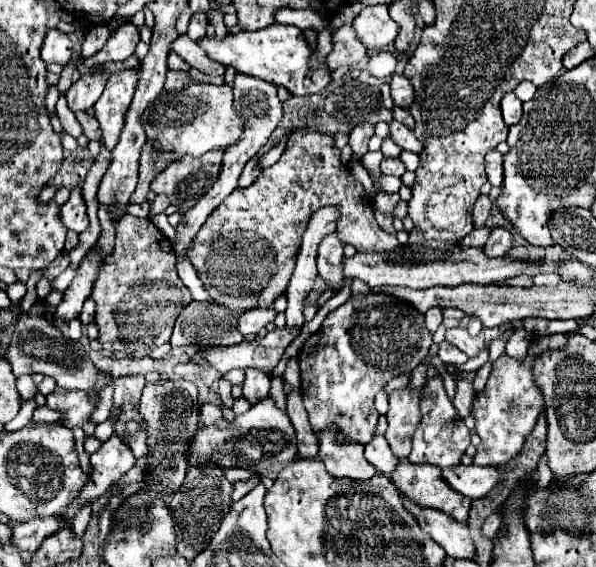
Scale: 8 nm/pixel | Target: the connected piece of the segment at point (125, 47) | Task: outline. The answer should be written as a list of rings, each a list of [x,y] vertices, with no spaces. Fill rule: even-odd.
[[[129,22],[125,26],[119,26],[111,34],[107,44],[95,56],[83,60],[83,64],[79,66],[81,74],[93,72],[93,66],[99,66],[107,60],[127,60],[129,56],[135,54],[135,48],[137,48],[139,42],[141,42],[141,36],[139,36],[139,28],[135,24]]]

